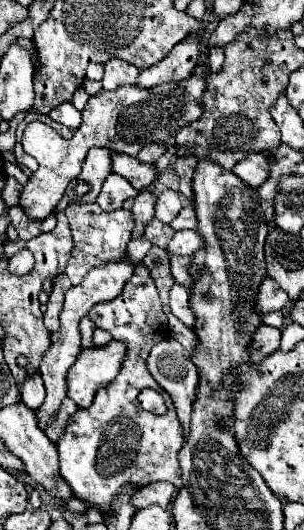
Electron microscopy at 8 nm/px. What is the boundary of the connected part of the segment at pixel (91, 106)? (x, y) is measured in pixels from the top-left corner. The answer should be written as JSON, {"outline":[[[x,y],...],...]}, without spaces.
{"outline":[[[205,52],[187,80],[163,82],[153,90],[143,90],[143,86],[135,84],[119,86],[117,90],[109,92],[101,90],[99,94],[89,98],[83,110],[83,122],[69,140],[55,138],[53,128],[49,128],[47,124],[41,122],[27,124],[27,130],[23,134],[23,148],[39,162],[39,168],[25,184],[19,206],[33,220],[47,218],[57,206],[57,202],[63,198],[67,184],[79,176],[87,150],[91,146],[137,156],[137,152],[147,144],[167,144],[177,134],[177,130],[201,118],[203,114],[201,98],[205,94],[207,74],[209,74],[209,56]]]}

